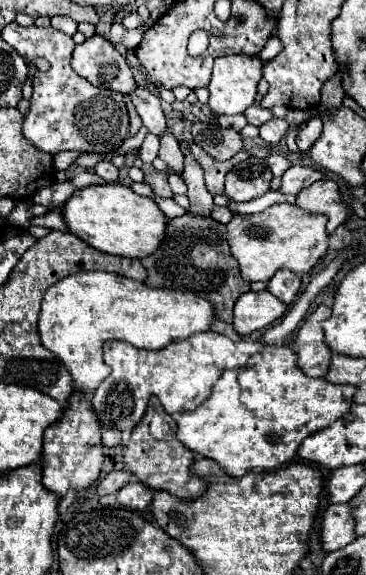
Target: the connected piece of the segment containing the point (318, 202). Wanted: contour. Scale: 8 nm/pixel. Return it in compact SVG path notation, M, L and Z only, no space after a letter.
M319 180L309 188L303 188L297 194L295 206L307 212L319 212L327 216L327 234L333 234L337 226L341 226L349 214L347 204L341 202L339 186L333 180Z

